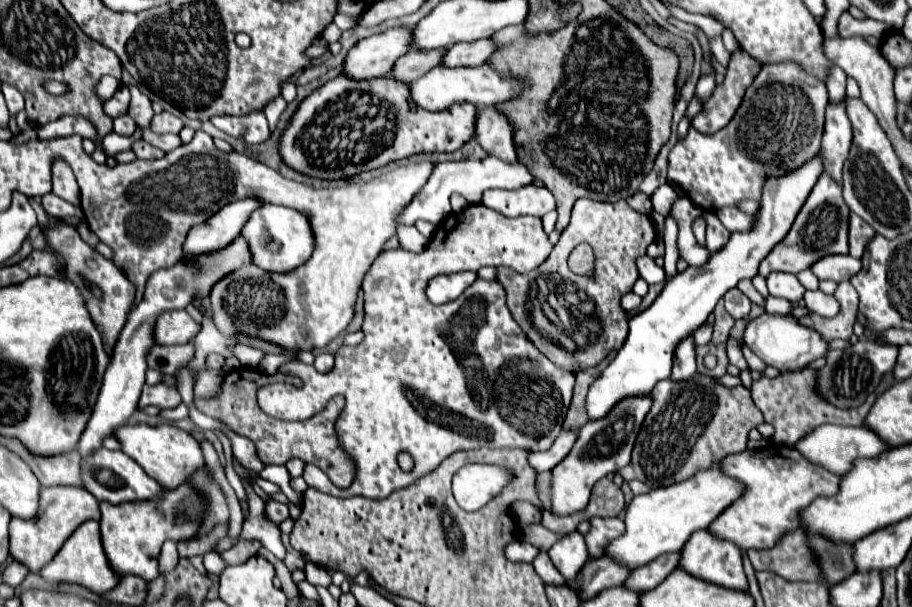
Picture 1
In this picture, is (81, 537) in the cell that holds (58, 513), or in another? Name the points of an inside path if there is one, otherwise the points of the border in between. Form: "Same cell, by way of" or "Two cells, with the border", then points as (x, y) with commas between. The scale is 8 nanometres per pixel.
Two cells, with the border (50, 562), (60, 551), (64, 542), (70, 537), (70, 534), (80, 524), (83, 524), (86, 520), (94, 519), (99, 521)

